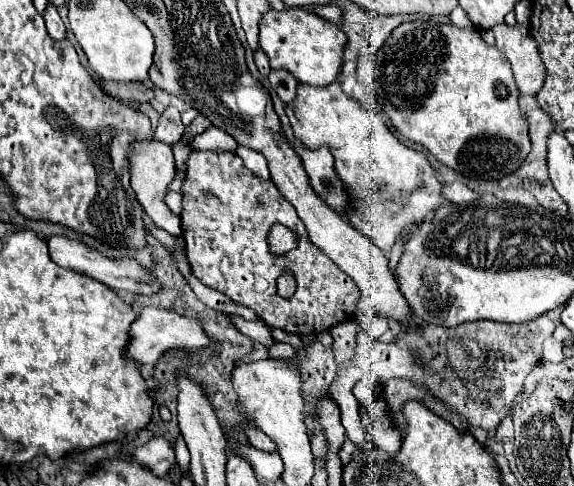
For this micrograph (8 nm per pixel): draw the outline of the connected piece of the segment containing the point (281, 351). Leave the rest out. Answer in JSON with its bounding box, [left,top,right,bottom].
[268,341,296,361]

